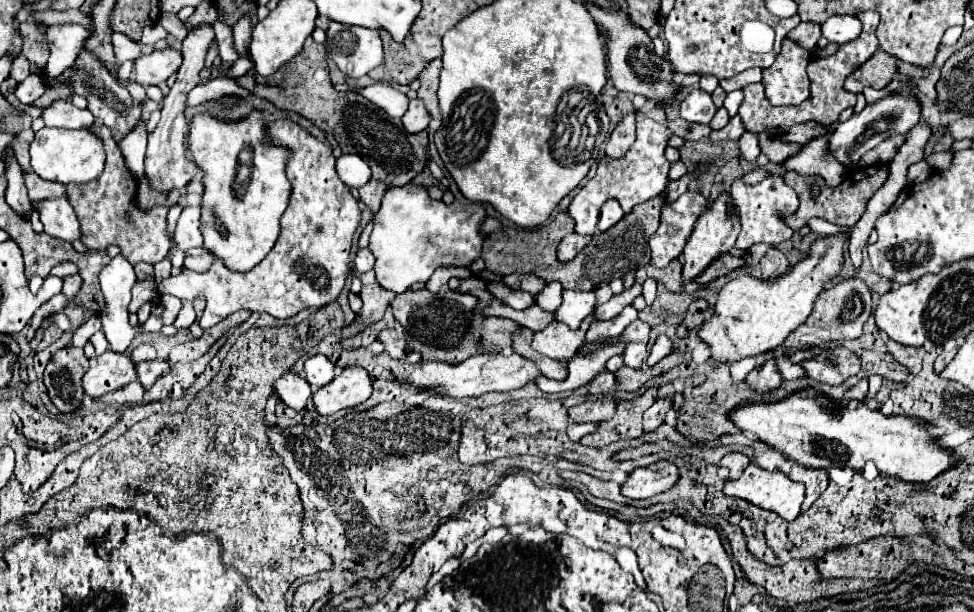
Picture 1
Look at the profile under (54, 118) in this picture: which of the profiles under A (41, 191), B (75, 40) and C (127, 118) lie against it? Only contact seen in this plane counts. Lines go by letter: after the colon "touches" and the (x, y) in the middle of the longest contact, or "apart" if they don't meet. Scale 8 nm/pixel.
A: apart
B: apart
C: touches (92, 115)

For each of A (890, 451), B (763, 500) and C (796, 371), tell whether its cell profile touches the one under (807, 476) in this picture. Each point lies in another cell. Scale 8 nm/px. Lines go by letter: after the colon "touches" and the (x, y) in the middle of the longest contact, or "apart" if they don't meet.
A: touches (810, 467)
B: touches (805, 489)
C: apart

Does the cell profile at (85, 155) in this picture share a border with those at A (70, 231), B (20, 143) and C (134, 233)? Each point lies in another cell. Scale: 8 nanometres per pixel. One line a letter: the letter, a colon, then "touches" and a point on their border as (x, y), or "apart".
A: apart
B: touches (29, 152)
C: touches (104, 163)

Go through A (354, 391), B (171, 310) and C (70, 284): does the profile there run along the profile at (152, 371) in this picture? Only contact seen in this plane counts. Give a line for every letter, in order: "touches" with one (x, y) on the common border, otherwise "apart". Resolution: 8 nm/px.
A: apart
B: apart
C: apart

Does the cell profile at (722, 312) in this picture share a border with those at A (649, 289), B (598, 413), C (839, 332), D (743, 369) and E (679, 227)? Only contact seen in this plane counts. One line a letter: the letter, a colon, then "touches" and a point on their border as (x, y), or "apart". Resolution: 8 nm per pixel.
A: apart
B: apart
C: touches (808, 316)
D: touches (744, 357)
E: apart

